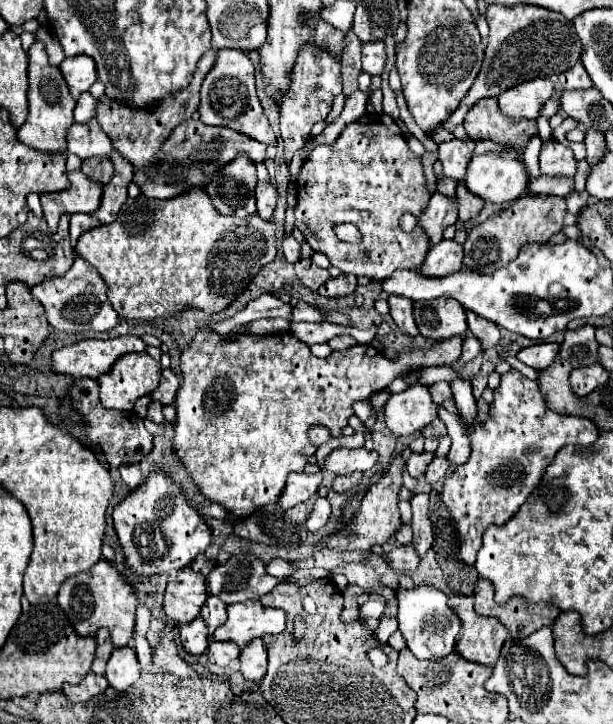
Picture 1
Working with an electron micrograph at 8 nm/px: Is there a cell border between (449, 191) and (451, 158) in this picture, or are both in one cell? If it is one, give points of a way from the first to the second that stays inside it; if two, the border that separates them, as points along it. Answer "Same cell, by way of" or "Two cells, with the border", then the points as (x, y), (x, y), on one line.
Two cells, with the border (438, 160), (442, 162), (442, 166), (444, 167), (444, 174), (447, 177), (462, 182)

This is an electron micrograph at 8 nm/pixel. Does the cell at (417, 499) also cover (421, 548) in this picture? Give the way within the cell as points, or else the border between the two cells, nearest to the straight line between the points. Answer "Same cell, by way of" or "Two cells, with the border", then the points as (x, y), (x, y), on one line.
Same cell, by way of (421, 523)

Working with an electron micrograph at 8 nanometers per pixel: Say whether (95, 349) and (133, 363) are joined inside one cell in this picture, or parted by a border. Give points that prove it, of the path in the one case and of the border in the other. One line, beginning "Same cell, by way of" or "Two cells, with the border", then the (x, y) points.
Two cells, with the border (98, 381), (99, 377), (113, 369), (121, 357), (125, 357), (129, 353), (142, 353), (146, 351)

